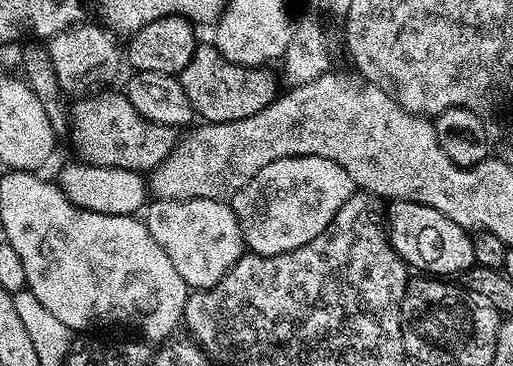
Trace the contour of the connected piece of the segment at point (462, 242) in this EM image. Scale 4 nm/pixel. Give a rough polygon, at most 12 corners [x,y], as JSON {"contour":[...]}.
{"contour":[[389,201],[387,236],[413,271],[468,274],[473,237],[447,215]]}

